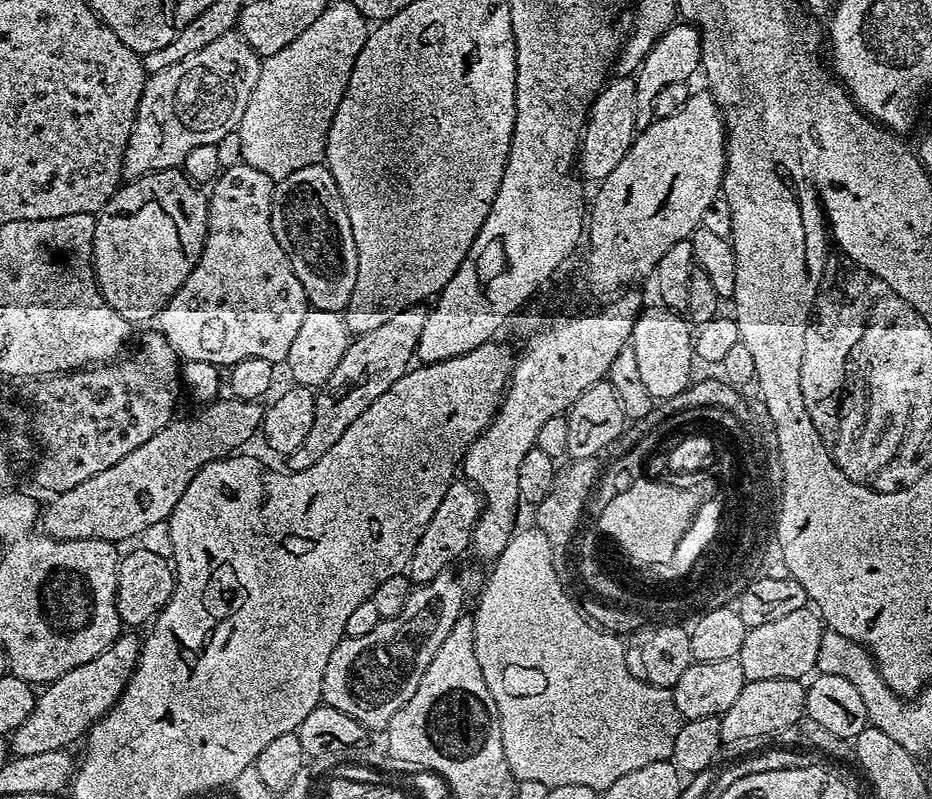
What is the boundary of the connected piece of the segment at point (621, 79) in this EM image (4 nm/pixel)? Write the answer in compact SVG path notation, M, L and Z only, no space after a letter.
M613 75L588 107L588 120L580 134L579 175L585 181L604 180L606 174L610 174L610 170L614 170L614 166L618 166L618 162L626 158L626 150L630 150L637 131L636 81L632 76Z

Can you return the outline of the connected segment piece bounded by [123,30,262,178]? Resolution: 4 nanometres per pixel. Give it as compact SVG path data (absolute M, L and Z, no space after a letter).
M233 30L210 42L210 46L202 46L202 50L190 54L190 58L182 58L182 62L174 62L174 66L166 66L166 70L151 73L144 81L132 133L124 151L123 175L135 178L167 168L180 168L190 150L197 146L219 145L231 132L233 135L239 129L242 114L246 114L246 102L250 102L254 86L258 86L261 59L239 31Z

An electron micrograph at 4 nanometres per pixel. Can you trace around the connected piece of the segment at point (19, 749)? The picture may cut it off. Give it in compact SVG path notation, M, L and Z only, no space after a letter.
M122 634L106 650L102 650L98 658L82 666L74 666L74 670L47 685L36 696L33 712L11 733L11 755L50 754L50 750L59 748L68 750L79 736L80 739L87 737L88 731L114 707L126 690L140 657L141 643L139 635Z

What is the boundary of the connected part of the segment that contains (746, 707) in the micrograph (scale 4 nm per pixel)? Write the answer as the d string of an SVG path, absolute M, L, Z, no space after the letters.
M766 678L749 680L742 686L738 699L719 717L721 722L721 742L724 746L744 744L747 740L760 740L763 736L772 736L775 732L795 729L806 715L806 688L799 680L790 678Z

